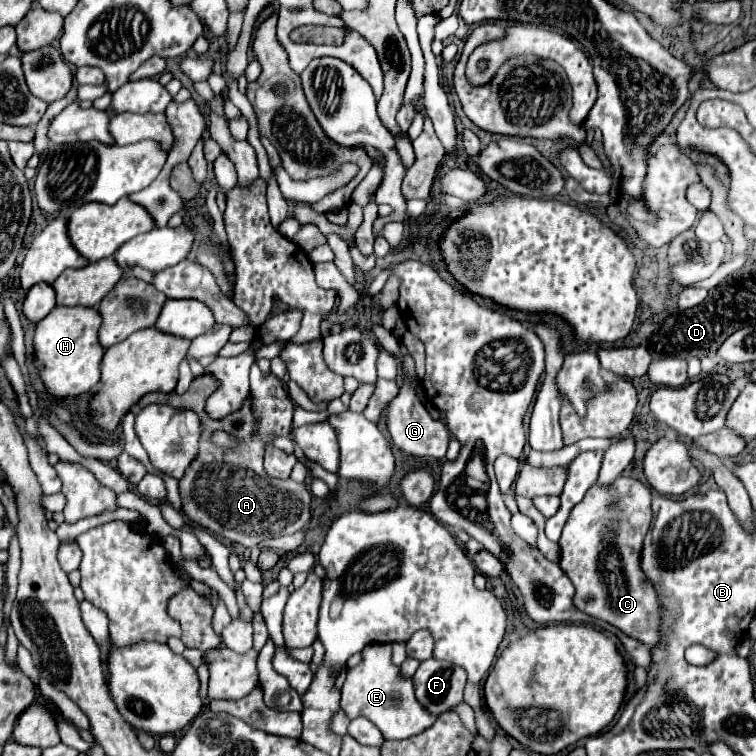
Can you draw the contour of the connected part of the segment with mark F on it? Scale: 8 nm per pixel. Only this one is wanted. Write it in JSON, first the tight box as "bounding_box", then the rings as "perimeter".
{"bounding_box":[412,657,466,711],"perimeter":[[[433,657],[420,663],[412,677],[416,699],[430,711],[450,711],[450,707],[462,701],[466,685],[466,671],[452,663],[436,661]]]}

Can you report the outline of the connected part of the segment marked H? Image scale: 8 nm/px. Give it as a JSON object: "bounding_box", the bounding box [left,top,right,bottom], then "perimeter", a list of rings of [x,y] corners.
{"bounding_box":[34,307,104,401],"perimeter":[[[54,307],[34,331],[34,365],[46,387],[46,393],[62,401],[88,393],[100,381],[100,361],[104,349],[98,343],[100,313],[92,307]]]}

